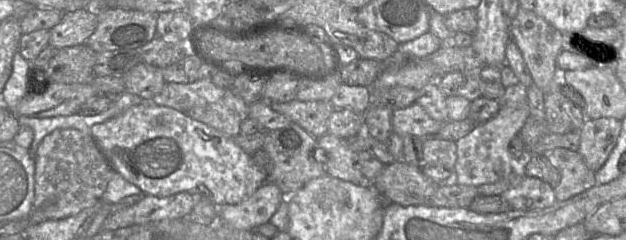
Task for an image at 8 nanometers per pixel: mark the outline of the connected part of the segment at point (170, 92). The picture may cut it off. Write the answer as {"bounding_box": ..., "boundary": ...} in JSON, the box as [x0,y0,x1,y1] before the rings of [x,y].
{"bounding_box":[153,79,249,138],"boundary":[[[199,79],[193,83],[165,83],[162,91],[155,95],[153,103],[176,109],[191,118],[236,138],[241,133],[241,124],[249,118],[249,106],[231,89],[216,86],[211,79]]]}

